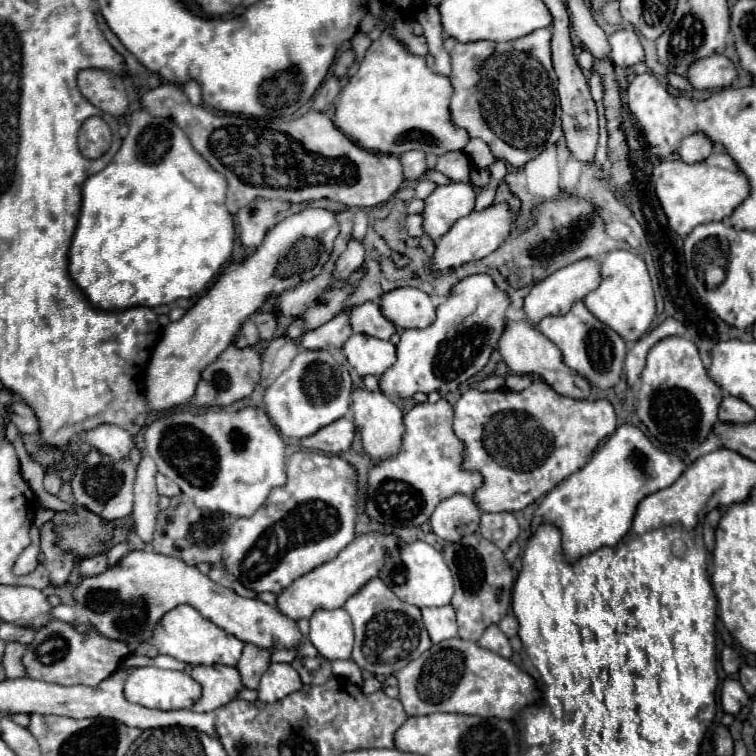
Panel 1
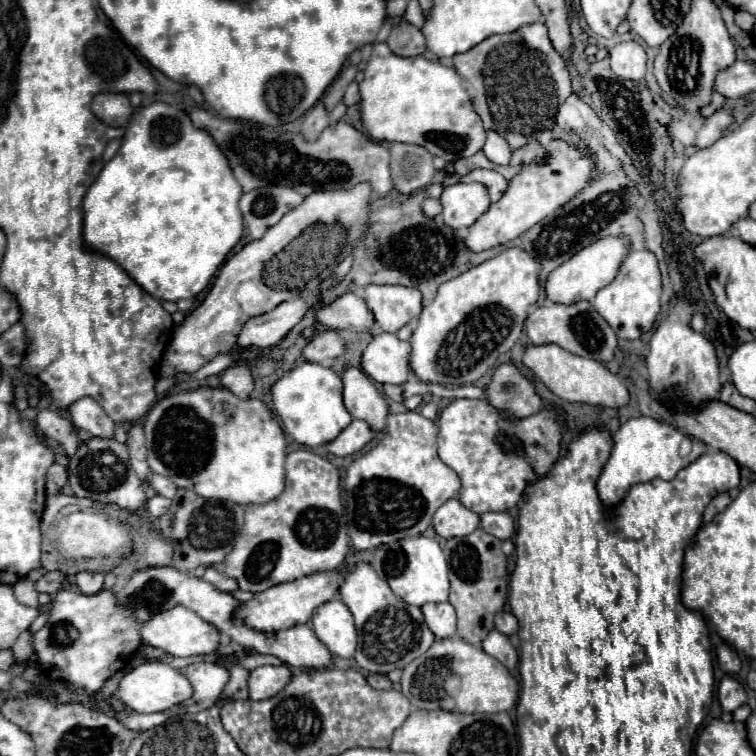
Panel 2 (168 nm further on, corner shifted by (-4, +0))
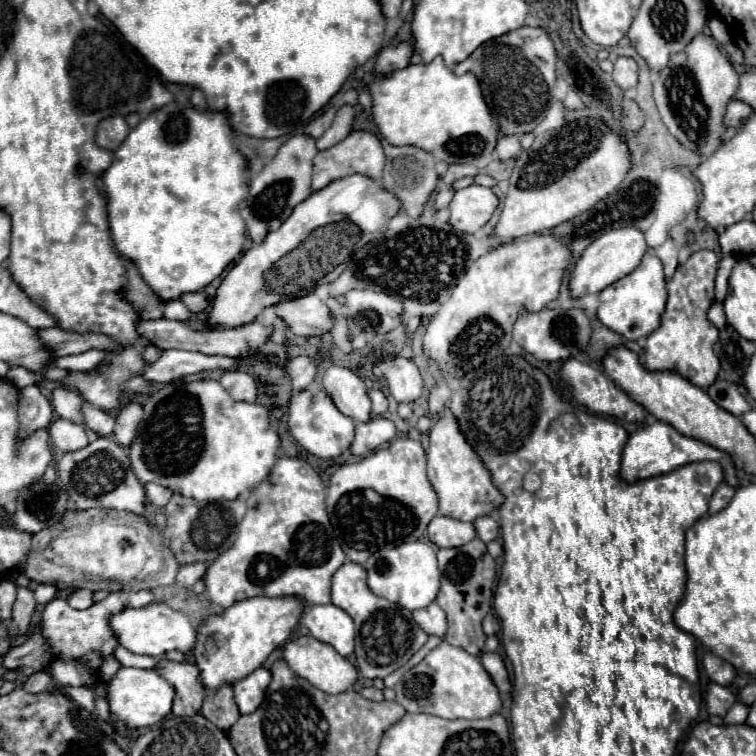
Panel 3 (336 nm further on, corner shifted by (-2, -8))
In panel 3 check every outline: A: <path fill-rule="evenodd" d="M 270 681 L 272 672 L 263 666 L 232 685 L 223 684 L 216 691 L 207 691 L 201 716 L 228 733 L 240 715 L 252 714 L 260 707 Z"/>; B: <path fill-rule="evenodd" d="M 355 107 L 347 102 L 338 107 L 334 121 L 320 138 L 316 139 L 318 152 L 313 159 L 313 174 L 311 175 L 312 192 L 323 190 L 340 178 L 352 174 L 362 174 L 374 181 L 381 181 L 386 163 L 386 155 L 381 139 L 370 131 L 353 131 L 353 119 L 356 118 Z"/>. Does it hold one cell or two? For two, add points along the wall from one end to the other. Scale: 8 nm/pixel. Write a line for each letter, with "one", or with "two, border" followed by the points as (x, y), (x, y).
A: two, border (232, 685), (233, 698), (240, 714)
B: two, border (353, 131), (350, 131), (337, 143), (318, 151)

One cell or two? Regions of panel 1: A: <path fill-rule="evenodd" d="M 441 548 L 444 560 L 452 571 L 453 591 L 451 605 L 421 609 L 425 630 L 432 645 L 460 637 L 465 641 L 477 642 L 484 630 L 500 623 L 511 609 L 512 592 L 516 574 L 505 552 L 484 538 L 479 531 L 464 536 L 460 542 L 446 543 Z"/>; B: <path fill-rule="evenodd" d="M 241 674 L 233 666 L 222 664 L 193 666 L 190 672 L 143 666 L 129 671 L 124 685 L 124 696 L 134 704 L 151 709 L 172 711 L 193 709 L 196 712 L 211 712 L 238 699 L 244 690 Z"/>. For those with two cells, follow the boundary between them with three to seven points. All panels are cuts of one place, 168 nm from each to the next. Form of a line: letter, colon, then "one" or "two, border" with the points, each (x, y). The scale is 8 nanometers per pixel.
A: two, border (451, 604), (456, 618), (457, 636)
B: two, border (189, 672), (188, 674), (201, 689), (200, 696), (193, 704), (193, 708)

